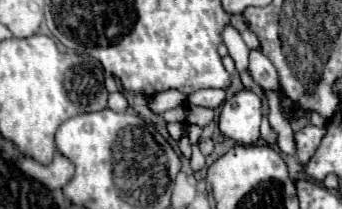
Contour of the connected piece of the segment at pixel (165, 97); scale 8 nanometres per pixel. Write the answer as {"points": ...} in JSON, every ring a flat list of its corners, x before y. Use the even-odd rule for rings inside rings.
{"points":[[161,91,155,97,149,97,147,105,155,115,163,115,167,109,175,109,175,107,185,105,185,101,187,101,187,97,179,91]]}

